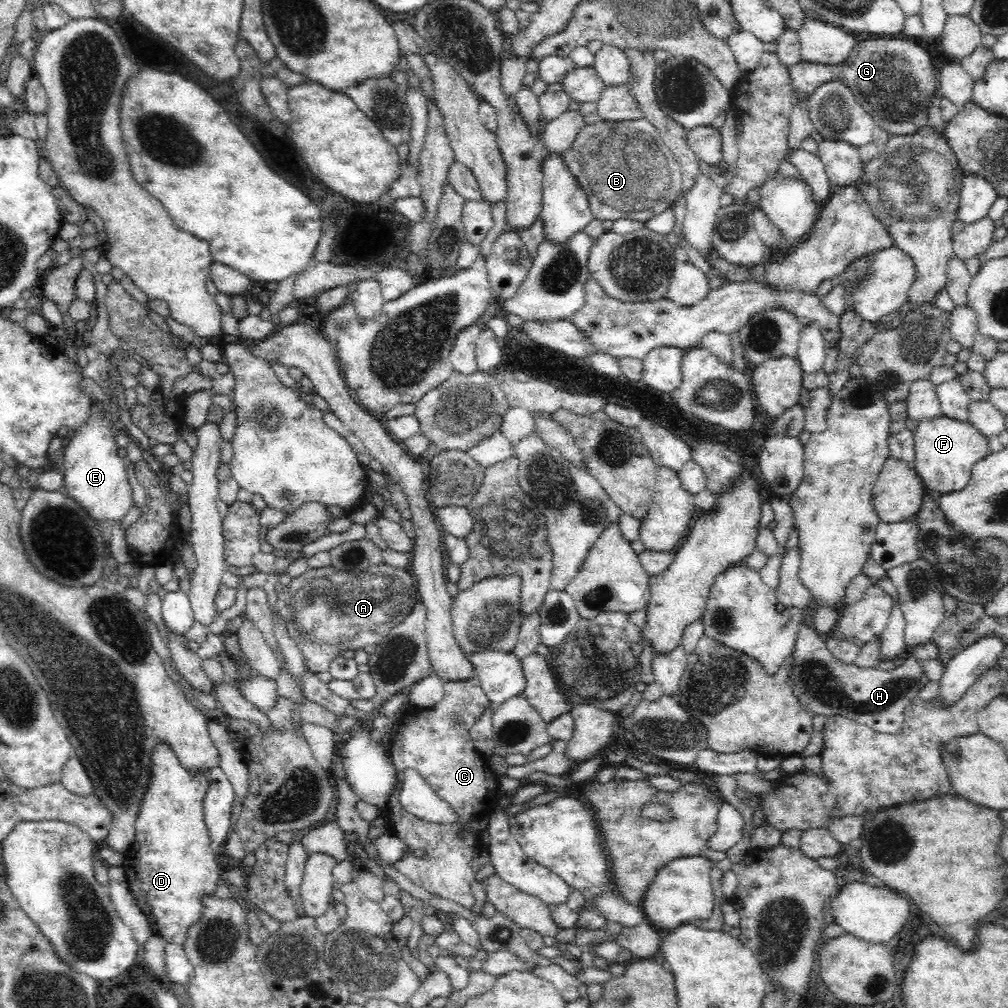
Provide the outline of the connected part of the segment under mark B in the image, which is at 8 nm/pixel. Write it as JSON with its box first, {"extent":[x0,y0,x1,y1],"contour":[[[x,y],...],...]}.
{"extent":[561,117,683,222],"contour":[[[646,117],[631,121],[599,121],[584,125],[579,133],[571,147],[561,154],[561,160],[587,197],[596,220],[630,217],[636,222],[645,222],[674,206],[683,185],[681,170],[672,151],[660,141],[656,127]]]}

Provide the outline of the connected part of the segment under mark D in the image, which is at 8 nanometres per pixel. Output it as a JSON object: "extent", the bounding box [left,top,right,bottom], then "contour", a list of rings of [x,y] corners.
{"extent":[123,744,219,946],"contour":[[[167,744],[157,745],[152,754],[152,781],[148,784],[135,821],[134,843],[129,847],[123,863],[132,899],[145,914],[153,933],[178,946],[184,944],[188,928],[202,916],[204,899],[214,896],[219,880],[219,863],[215,850],[211,848],[208,828],[204,823],[203,800],[208,785],[206,772],[200,772],[196,776],[188,774]]]}

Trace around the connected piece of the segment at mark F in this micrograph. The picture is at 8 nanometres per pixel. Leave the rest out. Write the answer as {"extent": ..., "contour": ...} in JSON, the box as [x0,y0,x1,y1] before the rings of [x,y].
{"extent":[913,416,990,494],"contour":[[[940,416],[933,421],[920,422],[913,431],[915,470],[926,490],[940,494],[958,492],[968,485],[972,466],[990,453],[988,438],[982,436],[968,421]]]}

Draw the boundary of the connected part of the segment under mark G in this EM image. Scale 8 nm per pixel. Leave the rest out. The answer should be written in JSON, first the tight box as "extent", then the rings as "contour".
{"extent":[789,36,936,137],"contour":[[[899,36],[867,39],[856,42],[848,58],[840,64],[824,65],[801,60],[789,68],[789,75],[793,92],[806,99],[824,82],[837,80],[845,84],[876,125],[890,137],[906,137],[928,124],[928,109],[936,91],[935,66],[930,56],[914,40]]]}

